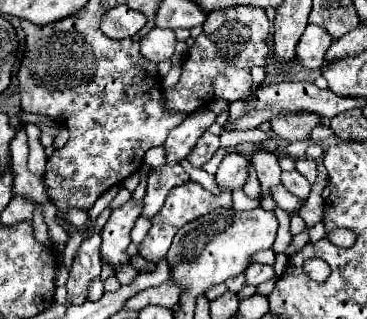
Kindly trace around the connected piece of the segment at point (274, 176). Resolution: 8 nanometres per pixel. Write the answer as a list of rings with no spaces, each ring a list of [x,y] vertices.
[[[257,150],[253,152],[251,164],[255,166],[257,174],[259,174],[259,182],[261,182],[261,194],[259,200],[263,200],[265,196],[271,196],[273,188],[281,184],[281,168],[277,164],[277,156],[267,152],[267,150]]]

